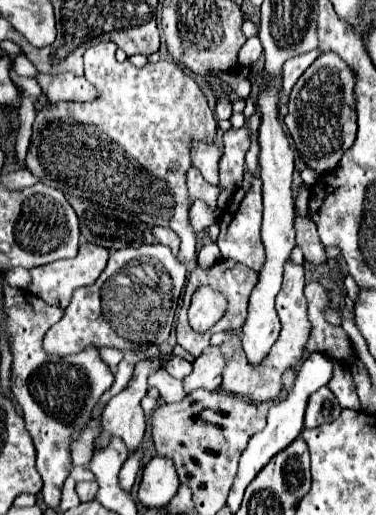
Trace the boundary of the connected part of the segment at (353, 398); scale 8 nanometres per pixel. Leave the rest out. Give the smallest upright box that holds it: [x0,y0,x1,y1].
[327,361,359,409]

